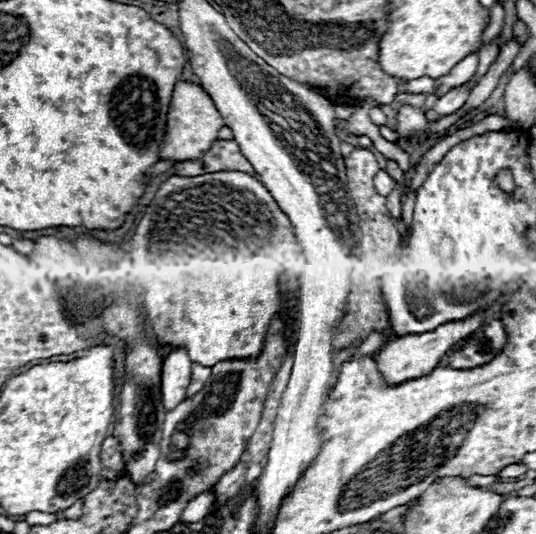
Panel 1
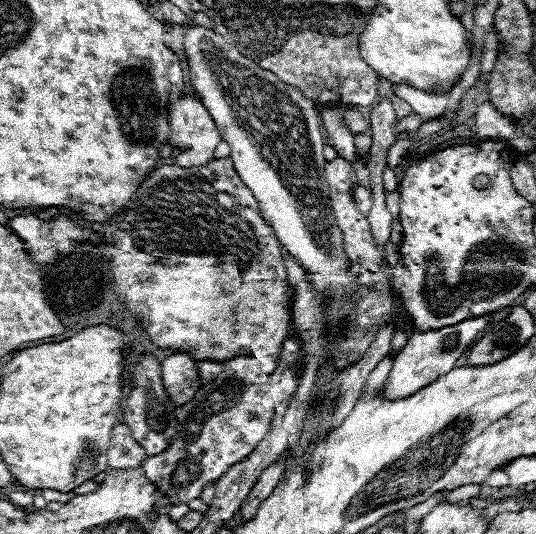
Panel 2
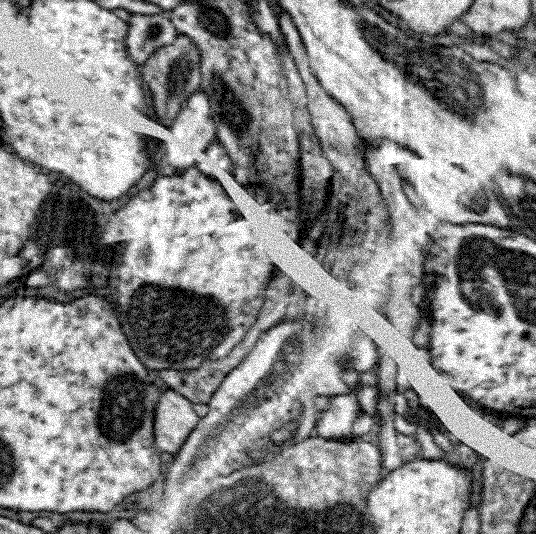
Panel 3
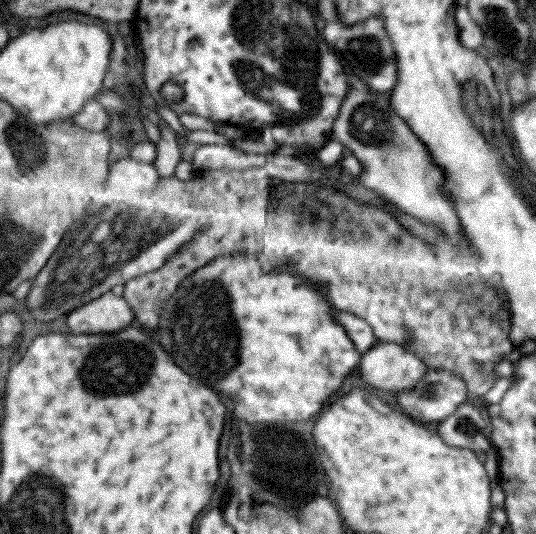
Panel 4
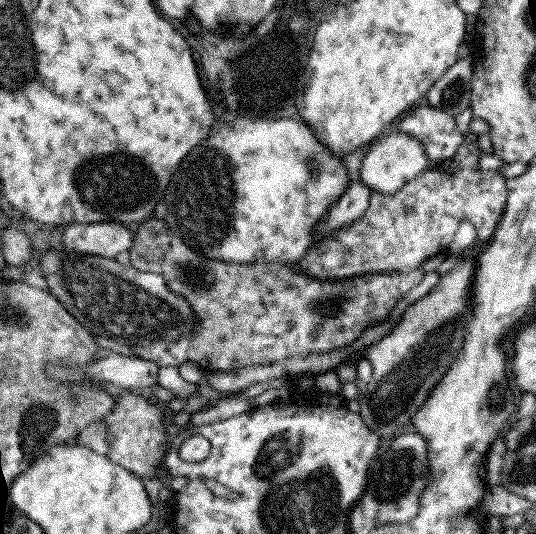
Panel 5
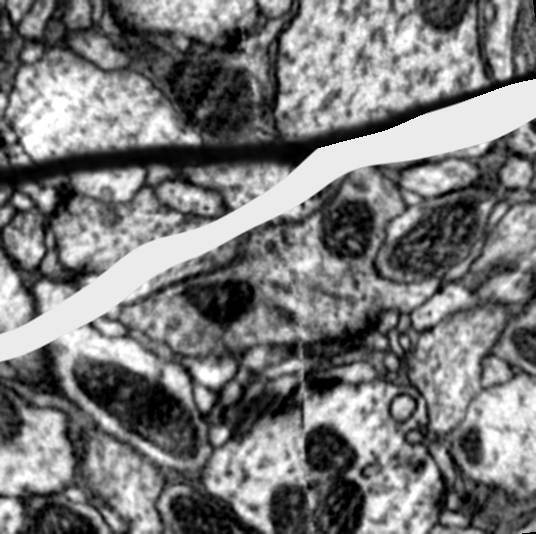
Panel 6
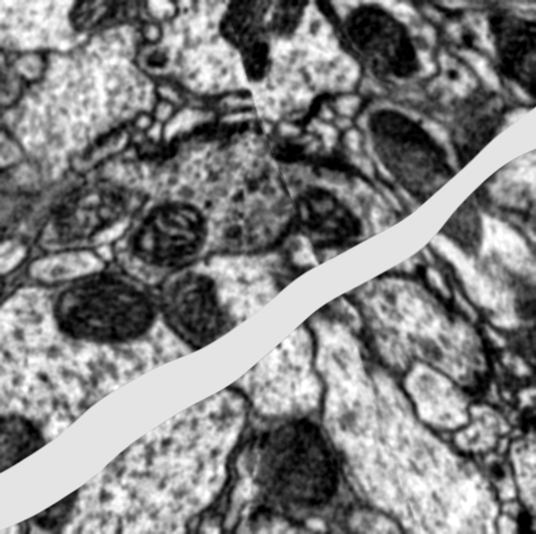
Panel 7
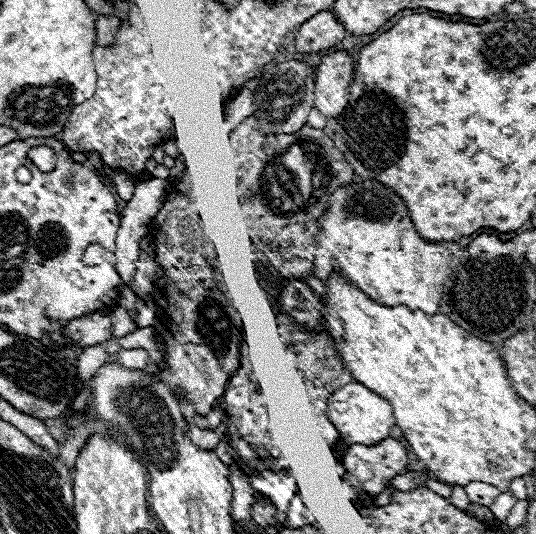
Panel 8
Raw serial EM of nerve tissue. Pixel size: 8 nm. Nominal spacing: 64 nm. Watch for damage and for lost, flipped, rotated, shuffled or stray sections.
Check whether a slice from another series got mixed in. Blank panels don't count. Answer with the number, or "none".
none

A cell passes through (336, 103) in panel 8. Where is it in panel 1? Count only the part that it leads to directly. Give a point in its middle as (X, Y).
(192, 121)

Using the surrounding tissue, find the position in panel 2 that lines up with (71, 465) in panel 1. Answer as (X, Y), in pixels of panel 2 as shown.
(84, 446)

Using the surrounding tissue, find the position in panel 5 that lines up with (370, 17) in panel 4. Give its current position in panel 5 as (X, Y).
(397, 515)

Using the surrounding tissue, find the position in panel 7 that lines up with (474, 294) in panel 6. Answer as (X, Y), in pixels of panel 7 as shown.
(56, 155)

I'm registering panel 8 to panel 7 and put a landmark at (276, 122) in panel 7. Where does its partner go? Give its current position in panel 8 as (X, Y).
(122, 277)

